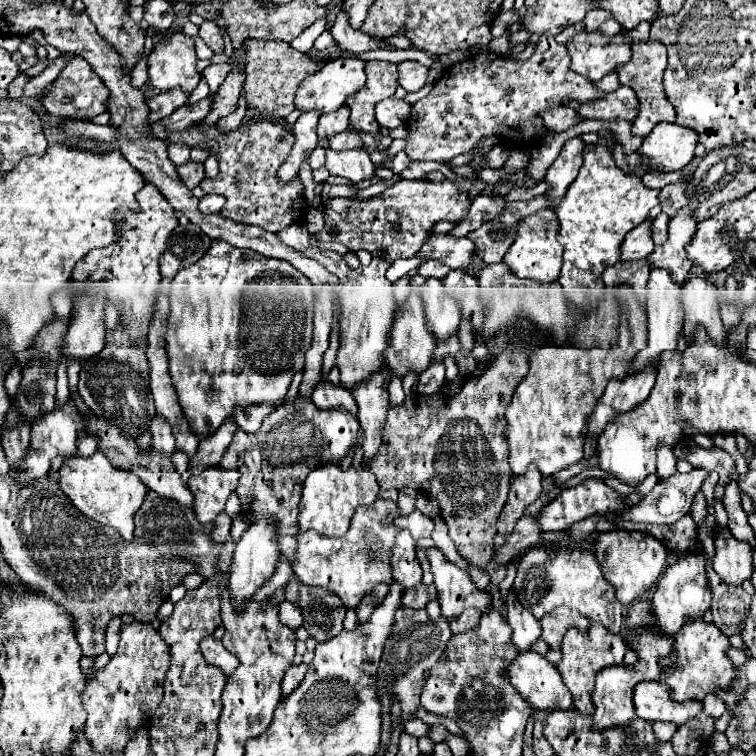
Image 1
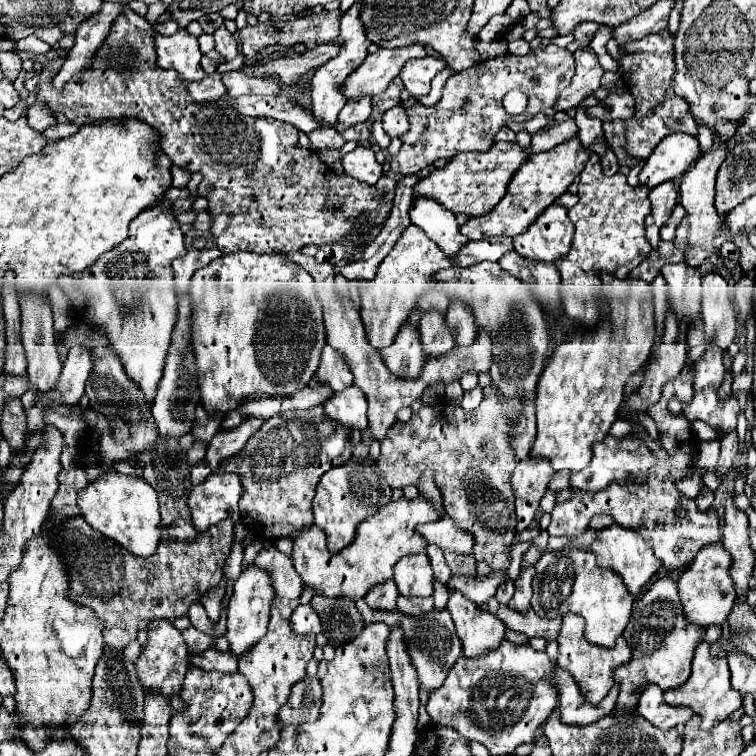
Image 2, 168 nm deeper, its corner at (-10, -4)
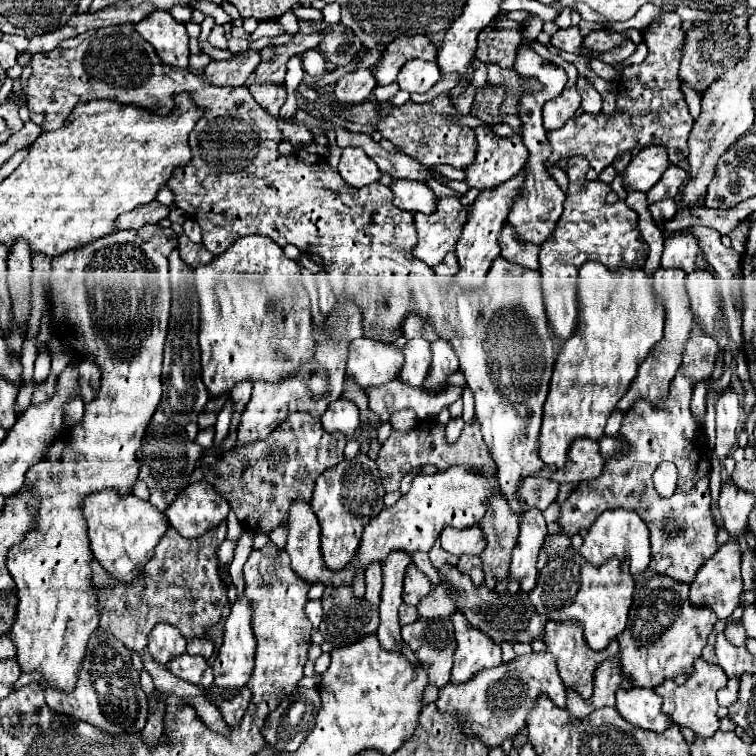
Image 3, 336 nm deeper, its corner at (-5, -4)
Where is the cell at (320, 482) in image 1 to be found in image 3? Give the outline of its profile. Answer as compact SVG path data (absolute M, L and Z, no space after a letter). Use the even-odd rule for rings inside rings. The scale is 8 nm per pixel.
M367 454L345 458L341 464L325 470L315 482L311 508L319 518L321 526L321 552L323 562L329 570L341 570L357 554L365 524L383 510L385 488L379 480L377 464Z

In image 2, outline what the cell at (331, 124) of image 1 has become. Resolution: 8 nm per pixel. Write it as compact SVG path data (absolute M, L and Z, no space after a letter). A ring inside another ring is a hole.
M362 98L362 100L350 100L344 104L342 112L338 114L338 122L334 124L334 128L338 132L344 132L346 128L358 124L358 122L366 122L370 116L370 98Z

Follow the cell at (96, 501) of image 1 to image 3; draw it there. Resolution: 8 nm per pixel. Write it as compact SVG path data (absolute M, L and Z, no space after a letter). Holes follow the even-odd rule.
M113 490L89 494L83 502L83 516L87 520L91 550L97 562L117 582L133 582L133 578L141 576L145 564L153 558L155 546L169 528L167 516L161 514L155 506L135 498L133 494L119 498Z

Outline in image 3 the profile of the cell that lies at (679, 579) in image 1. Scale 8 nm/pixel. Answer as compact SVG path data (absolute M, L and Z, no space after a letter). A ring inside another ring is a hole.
M729 540L725 546L721 546L711 560L707 560L701 570L697 572L695 582L691 584L689 598L695 606L707 606L711 608L719 618L729 618L731 612L739 606L739 596L743 592L743 580L741 580L741 548L737 542Z

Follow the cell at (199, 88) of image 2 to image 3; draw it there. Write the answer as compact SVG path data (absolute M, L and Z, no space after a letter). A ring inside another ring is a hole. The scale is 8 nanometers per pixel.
M245 50L233 54L229 60L211 60L203 74L209 84L215 86L243 86L249 74L259 66L261 52L259 50Z

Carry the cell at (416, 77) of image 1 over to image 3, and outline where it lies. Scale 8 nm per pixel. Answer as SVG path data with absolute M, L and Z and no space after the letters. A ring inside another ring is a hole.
M409 60L399 76L397 76L397 84L401 86L401 90L409 92L409 94L423 94L427 92L437 80L441 78L439 66L435 62L425 62L425 60Z

